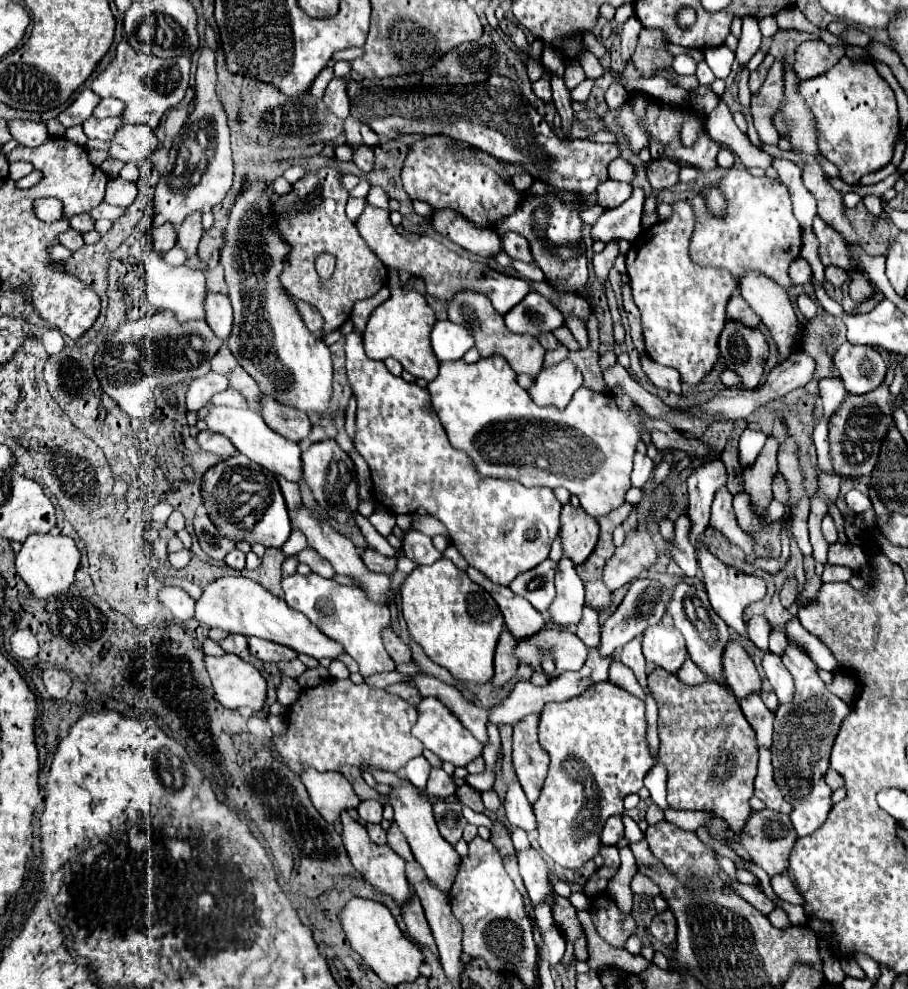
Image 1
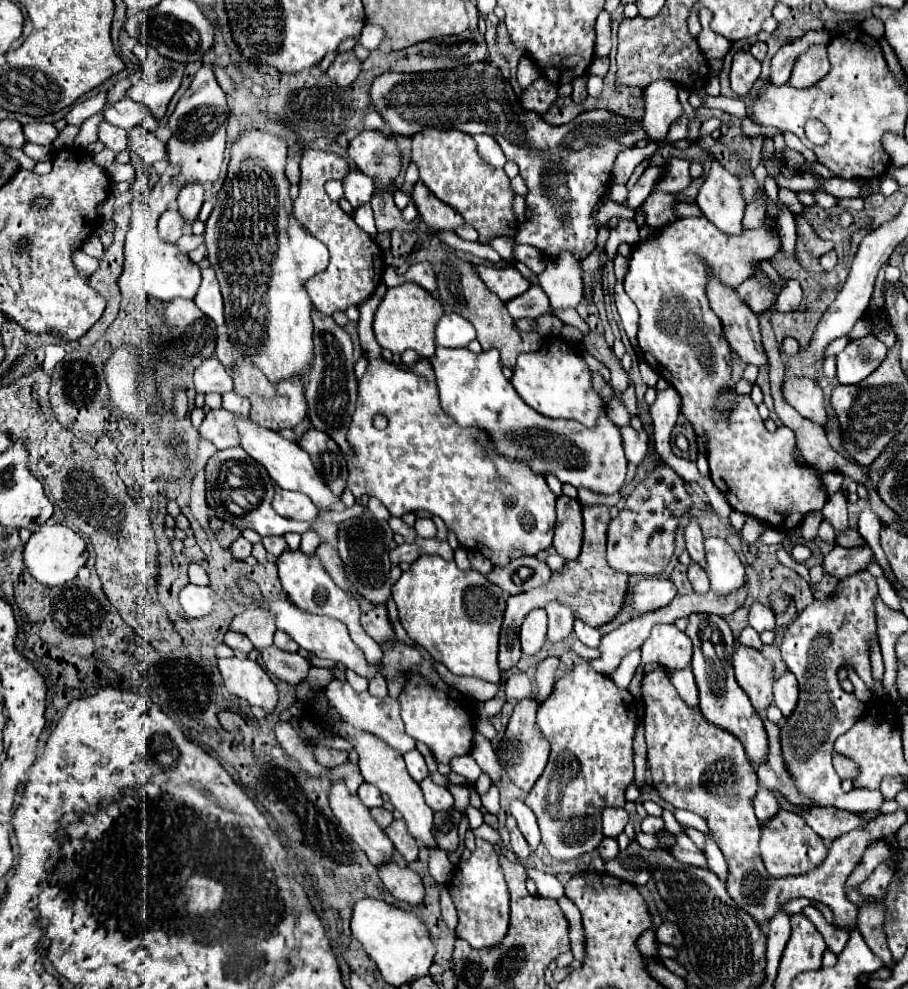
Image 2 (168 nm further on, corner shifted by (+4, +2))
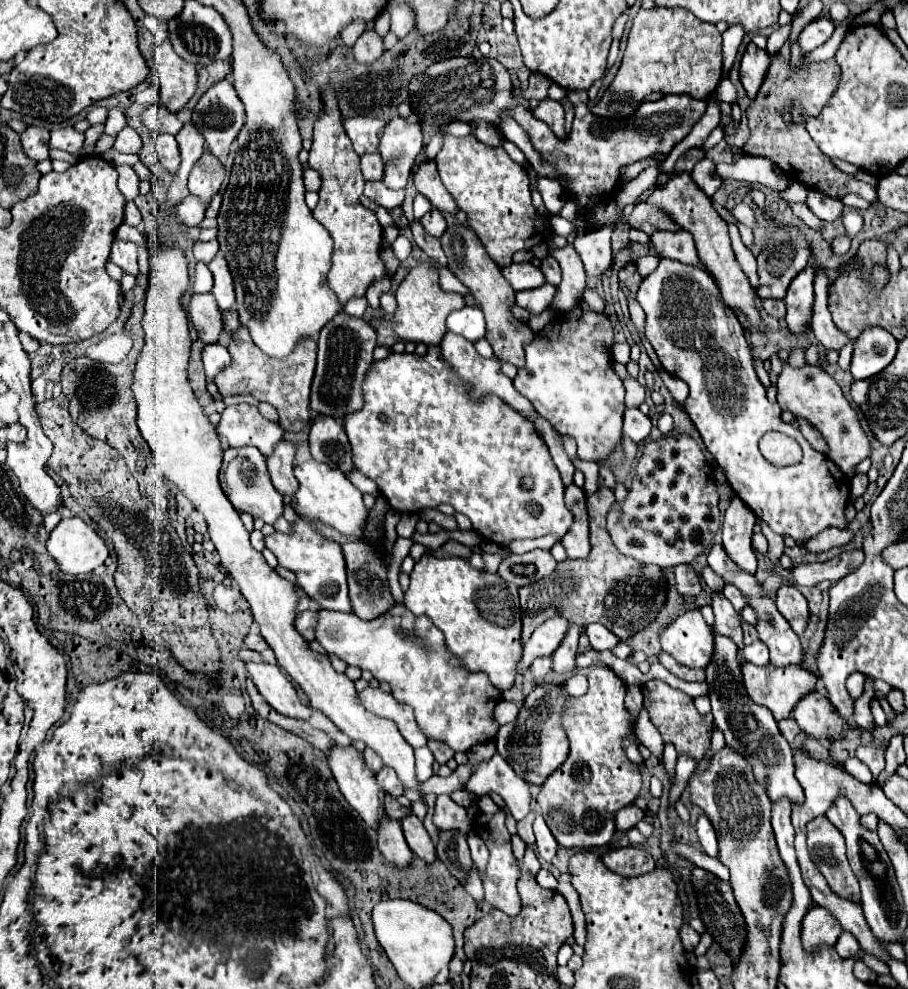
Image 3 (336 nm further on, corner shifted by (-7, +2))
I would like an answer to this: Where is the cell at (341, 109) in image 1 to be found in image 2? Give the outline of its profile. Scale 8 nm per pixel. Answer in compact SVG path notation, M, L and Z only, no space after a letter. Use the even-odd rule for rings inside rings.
M345 51L335 57L331 67L327 69L327 75L341 87L347 87L357 79L359 71L361 71L361 61L355 57L353 51Z

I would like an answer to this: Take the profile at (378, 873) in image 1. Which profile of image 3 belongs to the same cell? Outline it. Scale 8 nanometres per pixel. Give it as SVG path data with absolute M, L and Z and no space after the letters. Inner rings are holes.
M332 747L328 757L332 775L340 787L340 793L346 801L358 811L364 823L370 829L378 829L384 819L382 809L382 789L374 781L374 775L366 769L362 761L362 753L350 747Z

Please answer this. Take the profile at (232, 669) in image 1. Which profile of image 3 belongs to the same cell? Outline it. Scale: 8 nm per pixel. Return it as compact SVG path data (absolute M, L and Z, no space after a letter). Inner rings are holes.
M244 663L244 667L266 703L280 715L302 721L308 721L312 717L312 709L300 703L294 685L286 679L280 667L268 663Z

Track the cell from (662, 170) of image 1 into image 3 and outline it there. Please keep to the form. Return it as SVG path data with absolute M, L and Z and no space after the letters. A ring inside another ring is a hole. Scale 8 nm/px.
M702 159L702 161L698 161L690 175L692 175L694 183L696 183L708 197L712 197L714 191L722 185L722 179L714 173L714 163L712 163L710 159Z

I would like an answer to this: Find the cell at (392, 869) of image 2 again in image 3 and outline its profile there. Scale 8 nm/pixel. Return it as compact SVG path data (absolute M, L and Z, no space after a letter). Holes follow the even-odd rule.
M384 819L382 829L378 829L378 849L384 855L384 859L396 869L408 869L414 857L402 835L400 823L390 819Z

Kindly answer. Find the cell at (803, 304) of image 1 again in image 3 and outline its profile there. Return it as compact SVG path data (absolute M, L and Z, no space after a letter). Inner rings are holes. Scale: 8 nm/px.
M806 265L790 283L788 295L784 297L786 301L786 323L792 333L802 333L806 323L810 321L812 315L812 305L814 305L814 269L812 265Z

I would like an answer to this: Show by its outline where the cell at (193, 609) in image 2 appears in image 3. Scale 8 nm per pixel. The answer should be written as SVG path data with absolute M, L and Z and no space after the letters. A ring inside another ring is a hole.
M216 585L216 589L214 589L214 593L212 593L212 599L214 599L214 605L218 607L218 609L222 609L222 611L226 611L226 613L232 613L232 611L236 611L236 607L234 607L234 601L232 601L232 597L230 597L230 587L226 587L226 585Z

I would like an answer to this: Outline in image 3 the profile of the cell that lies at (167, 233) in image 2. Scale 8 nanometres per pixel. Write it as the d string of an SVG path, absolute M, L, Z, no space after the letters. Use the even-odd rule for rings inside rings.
M188 195L188 197L176 207L178 221L184 223L186 227L200 225L202 219L204 219L204 211L206 211L206 205L202 205L202 201L198 201L198 197L192 197L192 195Z

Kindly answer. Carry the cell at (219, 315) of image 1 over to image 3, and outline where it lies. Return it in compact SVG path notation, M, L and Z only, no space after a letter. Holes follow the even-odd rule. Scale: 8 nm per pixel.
M218 253L210 263L208 263L210 271L214 273L214 287L212 293L220 305L222 311L230 311L234 305L234 285L232 285L232 277L226 265L226 259L222 257L222 253Z

